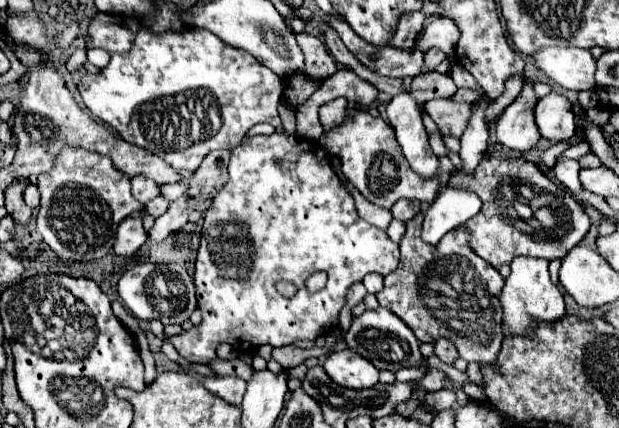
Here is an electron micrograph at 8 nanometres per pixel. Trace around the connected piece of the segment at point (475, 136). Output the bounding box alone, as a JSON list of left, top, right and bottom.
[458,100,490,174]

